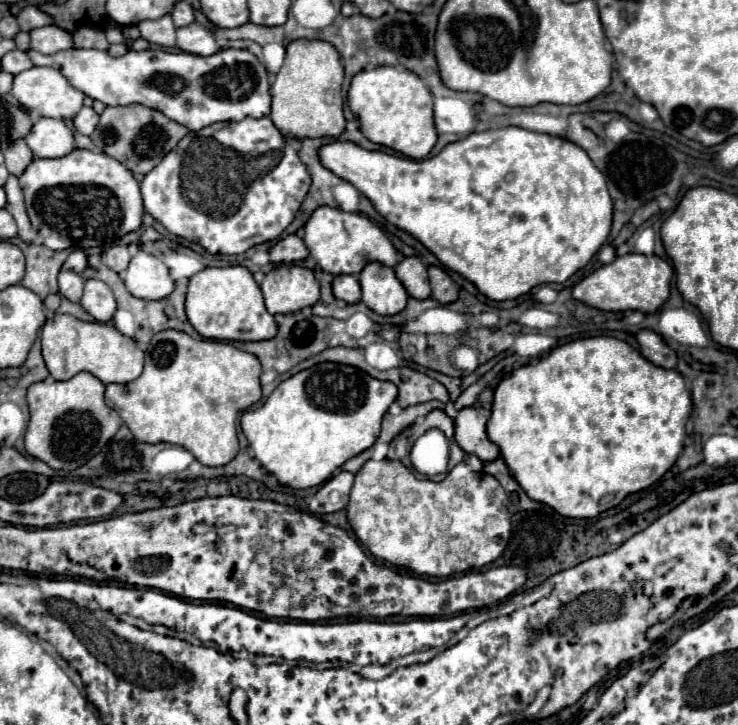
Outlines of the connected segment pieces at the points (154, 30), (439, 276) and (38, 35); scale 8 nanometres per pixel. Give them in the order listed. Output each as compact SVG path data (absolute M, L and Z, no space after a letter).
M168 14L158 20L140 22L138 30L140 30L140 36L150 44L164 46L164 48L172 48L176 44L176 26Z
M430 266L428 274L430 274L430 286L432 286L432 298L434 300L438 300L440 304L450 304L458 298L458 286L446 274L444 268Z
M54 24L34 28L34 30L30 30L30 48L38 50L42 54L56 54L60 50L70 50L70 48L74 48L72 34Z

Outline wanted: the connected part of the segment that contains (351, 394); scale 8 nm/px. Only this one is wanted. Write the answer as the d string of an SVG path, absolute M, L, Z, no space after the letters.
M324 362L280 382L260 408L246 410L242 414L240 424L256 458L270 474L280 480L280 484L292 488L310 488L326 482L346 460L364 452L376 442L382 416L396 400L396 394L398 390L392 382L376 380L354 366Z

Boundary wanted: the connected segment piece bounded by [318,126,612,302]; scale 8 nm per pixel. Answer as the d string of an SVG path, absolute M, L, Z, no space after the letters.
M516 126L494 128L494 130L474 132L474 134L466 136L464 140L452 142L452 144L444 146L436 156L426 158L426 160L412 160L412 158L404 158L404 156L386 154L386 152L380 152L380 150L366 150L366 148L354 144L354 142L348 142L348 140L334 140L334 142L324 144L324 146L318 148L318 158L330 172L334 172L342 180L350 182L356 190L360 190L374 204L376 212L382 214L390 224L394 224L396 228L412 234L448 270L458 272L460 276L470 280L484 296L488 296L490 300L496 300L496 302L518 298L518 296L530 292L538 284L566 282L572 274L576 274L580 268L584 268L590 262L590 258L600 250L600 246L606 242L606 238L610 234L612 200L610 200L610 194L608 194L608 188L606 188L604 174L600 174L600 170L596 170L596 166L592 164L592 160L588 158L588 154L580 146L576 146L570 140L560 138L560 136L540 134L540 132L532 132L532 130L524 130L524 128L516 128Z

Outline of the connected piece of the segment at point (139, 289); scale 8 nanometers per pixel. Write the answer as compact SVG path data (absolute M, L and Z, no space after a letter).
M138 250L128 268L122 272L128 292L142 300L162 300L174 290L174 280L168 266L154 254Z

